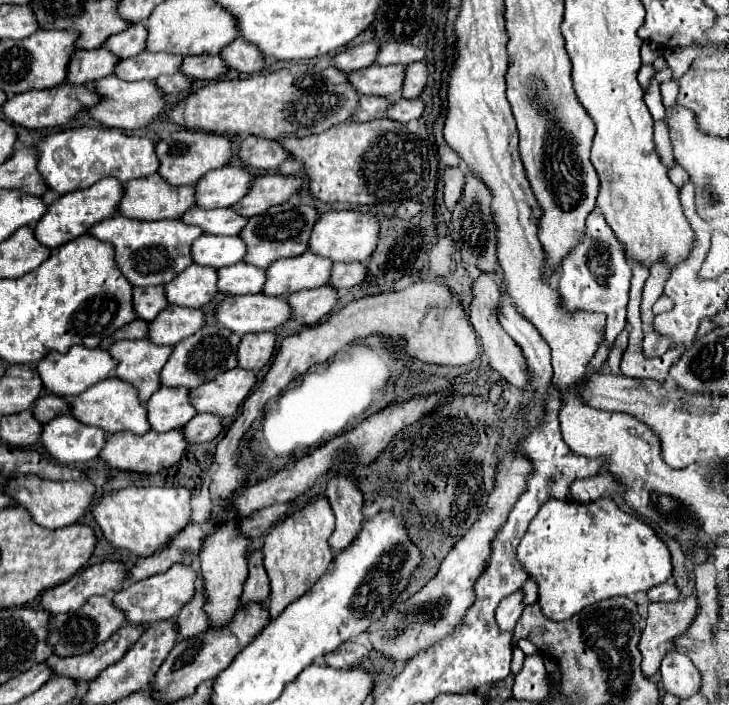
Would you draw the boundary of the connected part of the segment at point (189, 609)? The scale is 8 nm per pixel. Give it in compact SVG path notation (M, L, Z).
M200 588L200 590L196 590L196 598L192 598L192 602L184 604L180 614L176 616L182 638L196 636L208 628L208 614L204 612L204 602L206 602L206 598Z

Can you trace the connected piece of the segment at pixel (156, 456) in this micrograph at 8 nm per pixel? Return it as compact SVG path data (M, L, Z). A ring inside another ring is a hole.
M176 428L172 432L164 432L164 434L158 434L158 432L148 432L148 434L142 434L142 436L136 436L132 432L120 432L120 434L112 434L106 438L106 444L104 444L104 450L100 450L100 458L114 470L120 470L120 472L138 472L138 474L156 474L158 470L162 468L170 468L174 466L182 452L186 450L186 440L184 440L184 434L182 434L182 428Z

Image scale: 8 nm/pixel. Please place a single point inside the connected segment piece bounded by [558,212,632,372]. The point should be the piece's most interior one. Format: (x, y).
(596, 277)

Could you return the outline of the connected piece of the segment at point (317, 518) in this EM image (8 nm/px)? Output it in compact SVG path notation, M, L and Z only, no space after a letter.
M326 496L310 500L302 510L296 510L276 524L264 536L264 568L270 578L270 616L276 618L290 602L300 598L332 564L334 554L328 538L334 532L334 514Z

